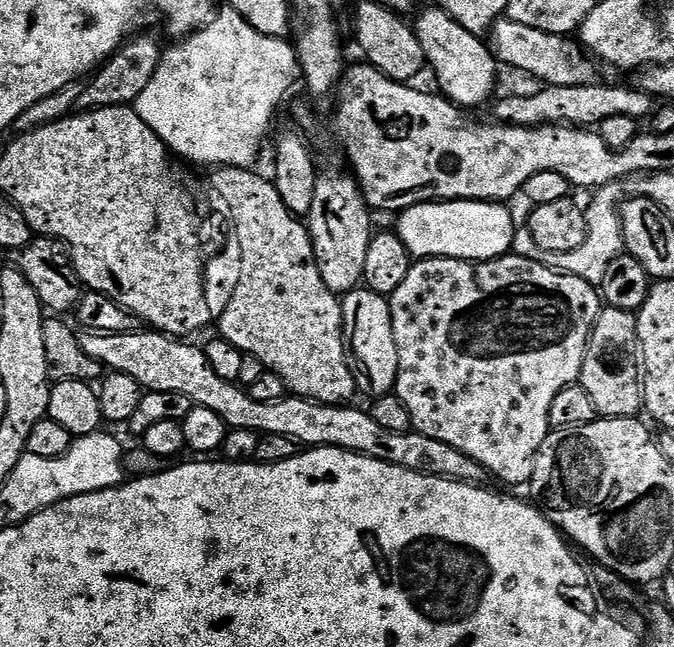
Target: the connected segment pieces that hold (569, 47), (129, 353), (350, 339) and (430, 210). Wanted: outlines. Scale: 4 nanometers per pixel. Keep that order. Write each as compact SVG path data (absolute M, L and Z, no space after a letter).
M501 18L492 25L491 36L490 47L501 65L509 64L520 72L533 72L538 79L544 80L540 82L548 86L578 86L593 83L593 61L580 60L581 49L575 43L572 45L573 41L569 37L546 34L542 30L522 26L522 22L514 22L507 18Z
M88 330L80 336L80 341L82 350L105 369L130 374L134 382L149 392L186 394L195 407L214 410L218 418L226 421L229 429L241 428L266 436L282 434L300 446L341 448L411 472L423 472L425 476L440 476L444 480L462 480L466 484L481 486L489 483L490 473L474 462L474 458L454 450L454 446L446 446L446 442L438 442L438 438L426 438L415 430L394 434L394 430L386 430L374 422L371 411L364 409L363 412L348 404L319 404L317 400L305 400L295 394L289 394L278 402L254 402L239 383L214 374L203 347L184 344L188 342L183 339L155 330L107 334Z
M358 287L343 297L344 306L344 343L348 349L348 365L352 377L356 380L356 387L361 393L365 392L368 398L389 395L396 387L398 374L398 346L394 342L392 329L392 311L388 305L389 297L379 296L369 288Z
M441 200L435 204L419 204L418 206L410 206L404 212L399 213L396 221L395 233L402 238L402 242L406 246L406 250L413 258L431 258L434 256L444 256L448 260L470 260L473 262L483 262L486 260L497 260L499 256L506 256L512 252L512 240L516 236L517 225L512 225L512 216L507 212L505 205L500 202L491 200Z

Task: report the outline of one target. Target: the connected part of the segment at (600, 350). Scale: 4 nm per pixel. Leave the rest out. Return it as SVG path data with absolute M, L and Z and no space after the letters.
M601 307L586 346L579 383L590 394L601 417L639 417L642 412L642 357L636 325L637 313Z

